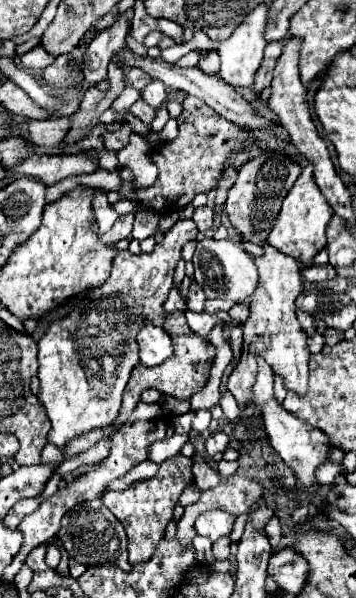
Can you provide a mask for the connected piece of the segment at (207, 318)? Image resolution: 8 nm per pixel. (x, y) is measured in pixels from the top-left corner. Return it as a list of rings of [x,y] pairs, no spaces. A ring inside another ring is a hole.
[[[185,312],[187,314],[187,322],[191,326],[191,330],[195,334],[199,334],[201,338],[207,338],[209,332],[213,330],[213,326],[217,322],[225,322],[227,320],[227,312],[217,312],[217,314],[207,314],[207,312]]]

